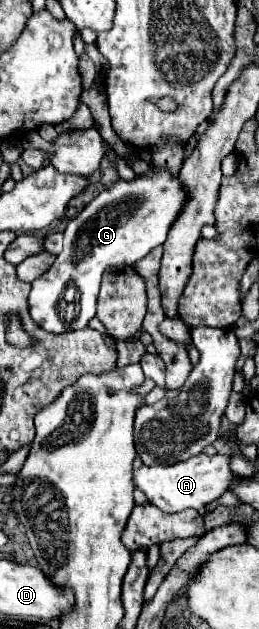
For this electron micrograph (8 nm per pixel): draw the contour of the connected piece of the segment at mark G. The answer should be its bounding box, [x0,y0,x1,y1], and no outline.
[29,169,185,333]

